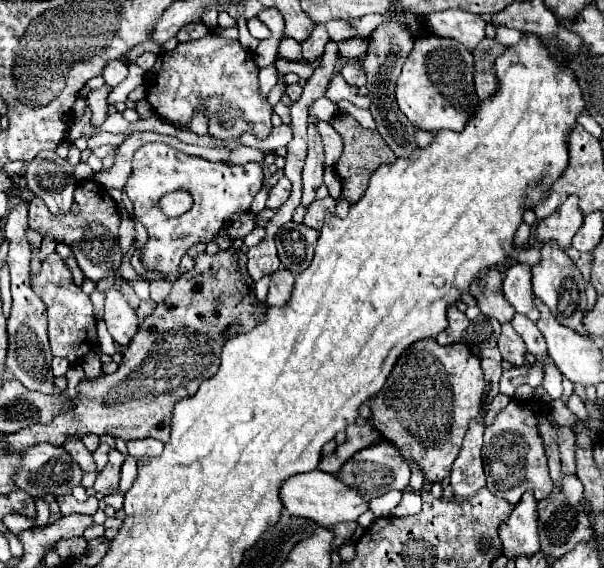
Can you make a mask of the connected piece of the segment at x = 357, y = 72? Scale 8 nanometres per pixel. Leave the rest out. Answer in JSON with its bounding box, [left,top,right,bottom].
[341,64,365,86]

